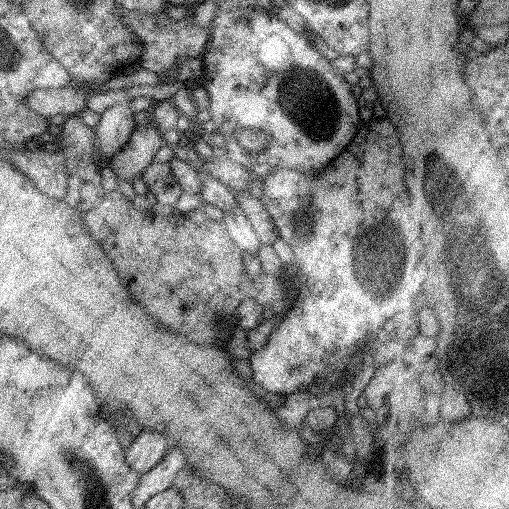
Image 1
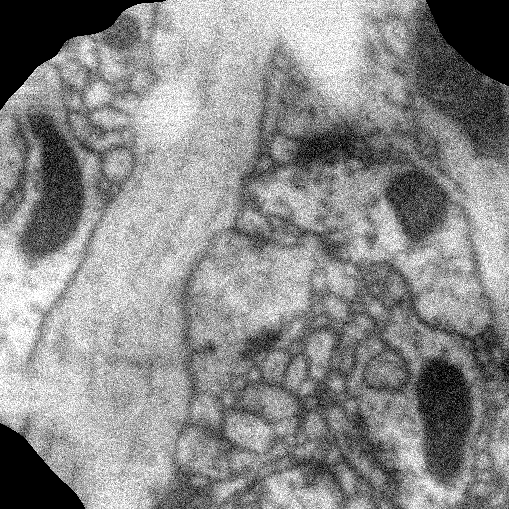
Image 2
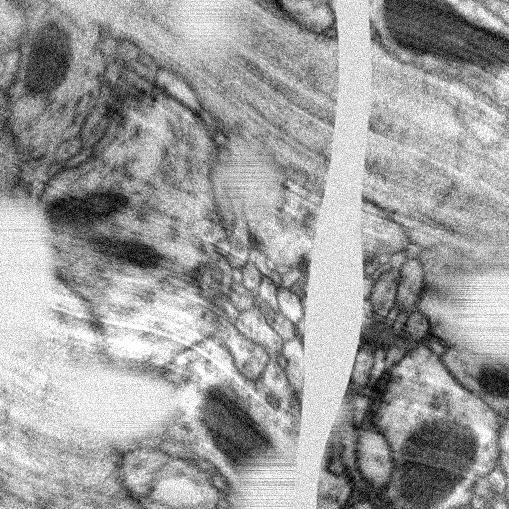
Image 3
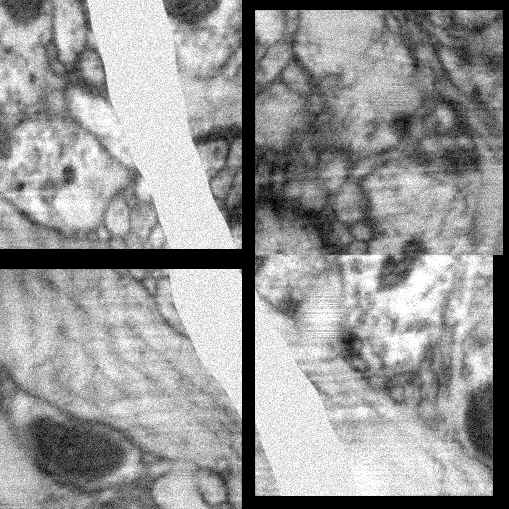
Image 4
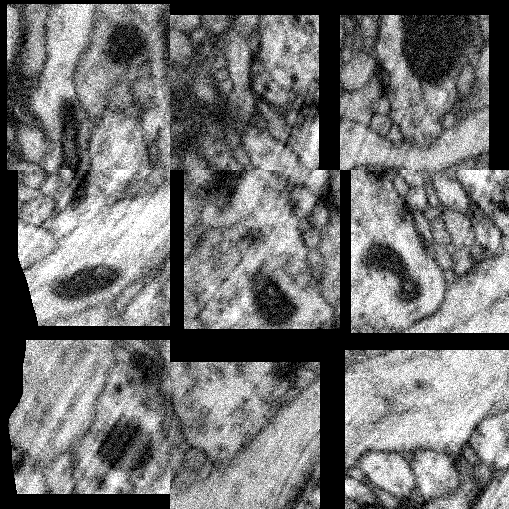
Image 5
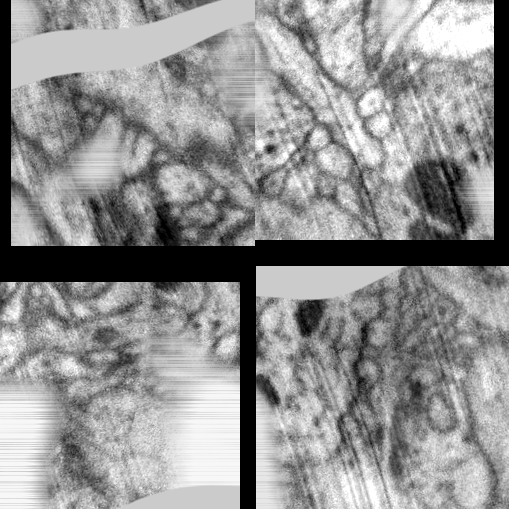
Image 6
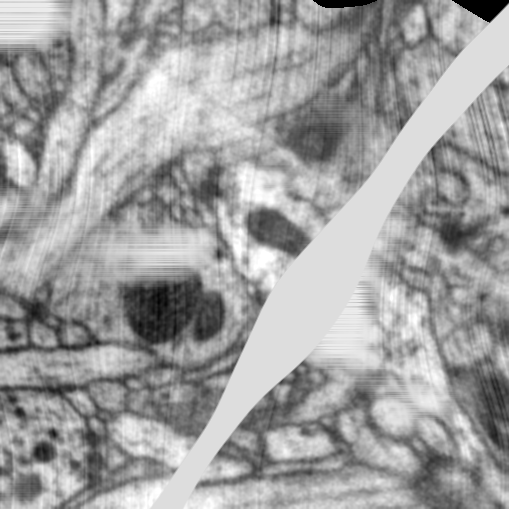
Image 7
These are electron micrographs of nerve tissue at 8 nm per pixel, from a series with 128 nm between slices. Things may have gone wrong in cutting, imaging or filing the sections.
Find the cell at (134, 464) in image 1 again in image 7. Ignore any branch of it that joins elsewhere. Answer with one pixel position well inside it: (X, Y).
(395, 416)

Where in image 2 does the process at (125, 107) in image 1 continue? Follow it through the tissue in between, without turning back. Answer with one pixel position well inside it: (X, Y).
(251, 431)

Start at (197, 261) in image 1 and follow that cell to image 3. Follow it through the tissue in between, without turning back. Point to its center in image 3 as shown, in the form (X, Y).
(289, 223)

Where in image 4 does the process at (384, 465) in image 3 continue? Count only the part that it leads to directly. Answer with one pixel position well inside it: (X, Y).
(267, 18)

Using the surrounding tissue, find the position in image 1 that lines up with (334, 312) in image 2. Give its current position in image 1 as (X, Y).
(239, 209)

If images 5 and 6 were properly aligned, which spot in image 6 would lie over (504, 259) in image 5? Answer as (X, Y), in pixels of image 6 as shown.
(293, 180)

